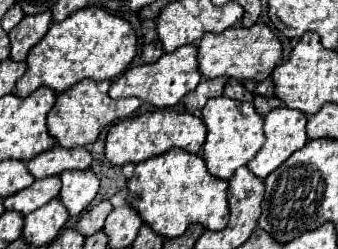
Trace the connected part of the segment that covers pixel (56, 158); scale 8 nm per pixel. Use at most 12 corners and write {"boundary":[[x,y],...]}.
{"boundary":[[55,145],[27,163],[35,179],[61,175],[67,169],[89,169],[87,149]]}

